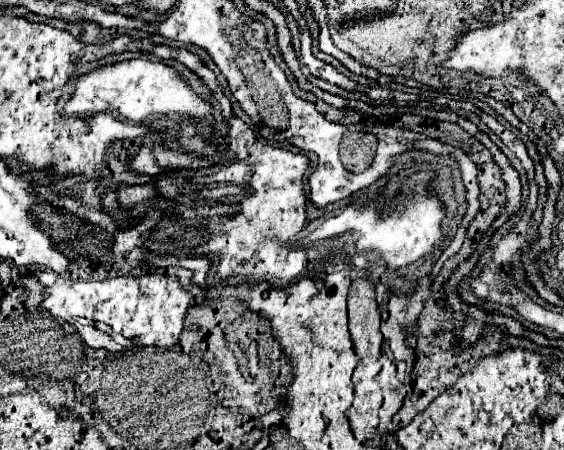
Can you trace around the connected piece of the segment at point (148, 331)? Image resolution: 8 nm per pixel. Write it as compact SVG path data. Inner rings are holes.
M36 273L48 297L42 307L76 327L82 339L98 349L122 351L130 345L172 347L182 331L182 321L194 297L174 277L150 273L142 277L114 277L106 281L80 281L68 273Z

